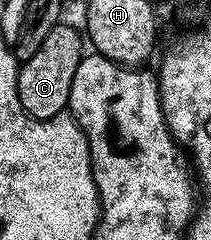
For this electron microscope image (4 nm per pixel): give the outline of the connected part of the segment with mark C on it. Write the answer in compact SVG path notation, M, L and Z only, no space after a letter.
M60 22L57 26L53 26L53 30L49 30L49 34L45 34L45 38L34 49L35 52L26 61L22 61L19 70L19 97L21 98L21 106L38 120L48 120L57 115L58 112L64 111L71 103L71 87L73 86L73 74L77 74L77 66L82 62L85 55L85 40L75 28L70 28L67 22Z

